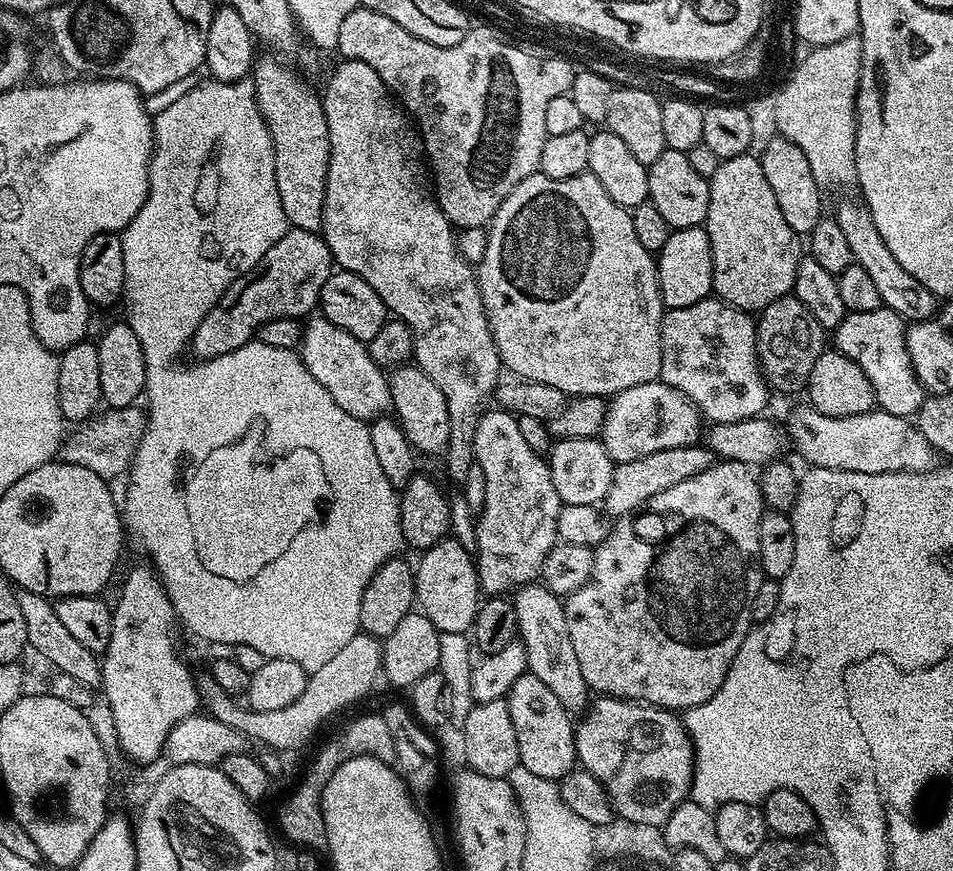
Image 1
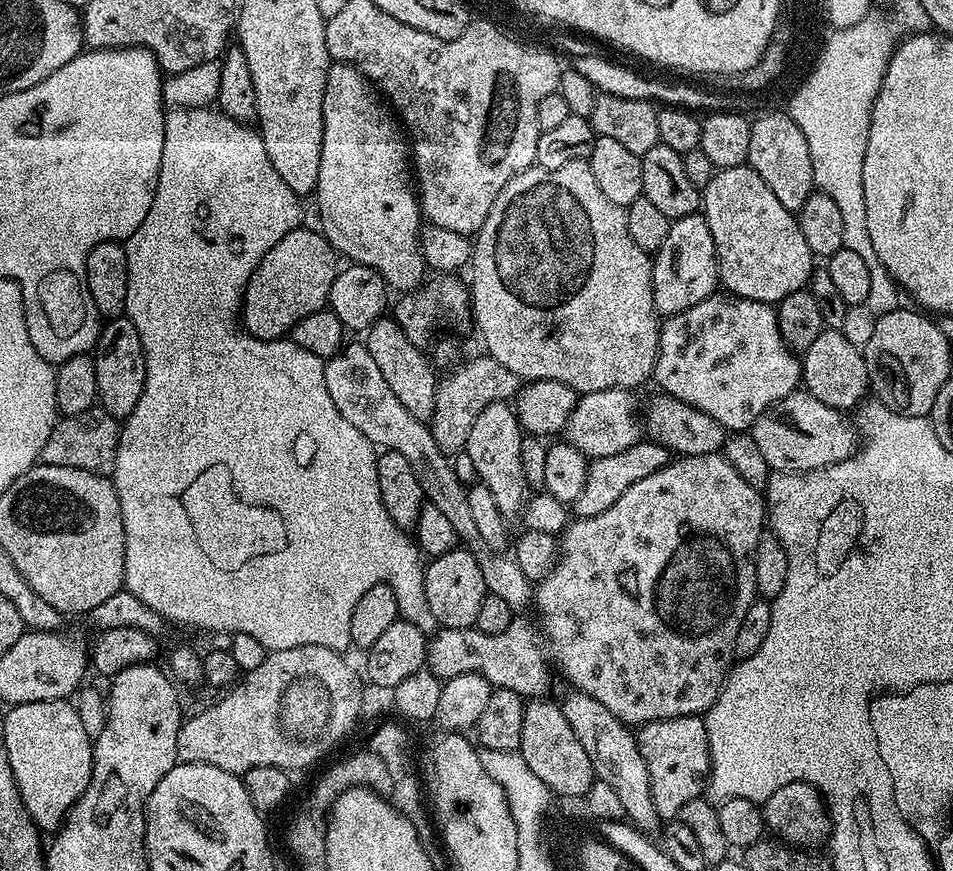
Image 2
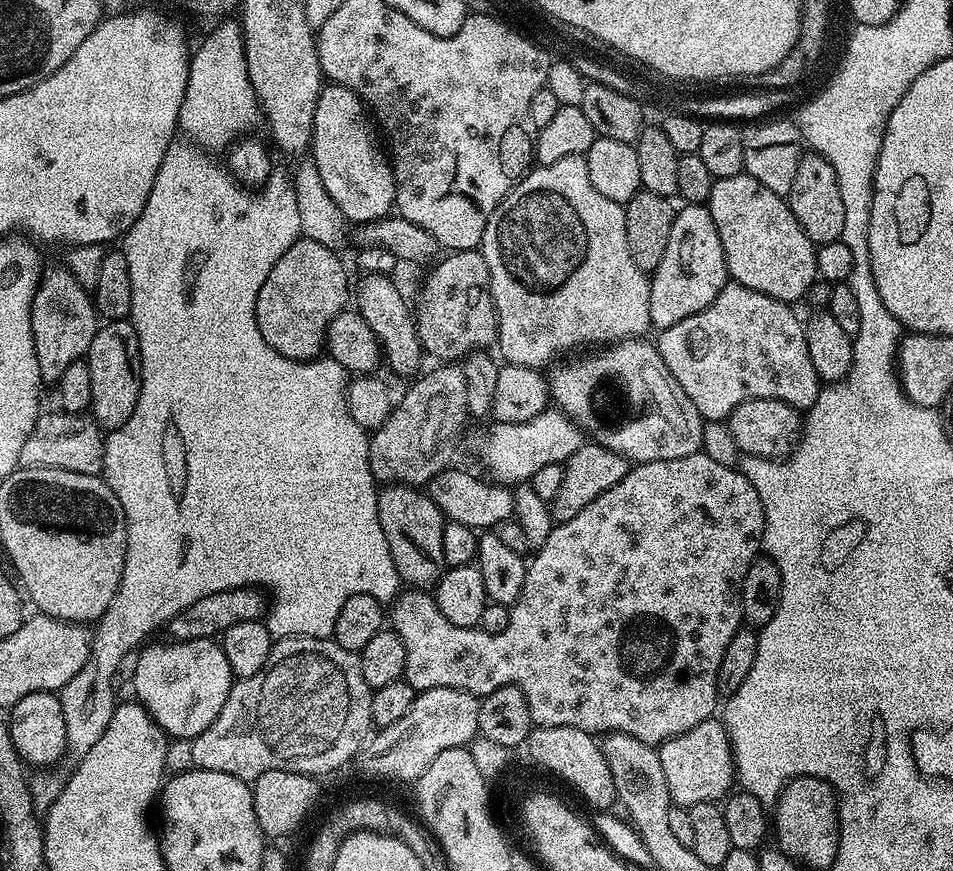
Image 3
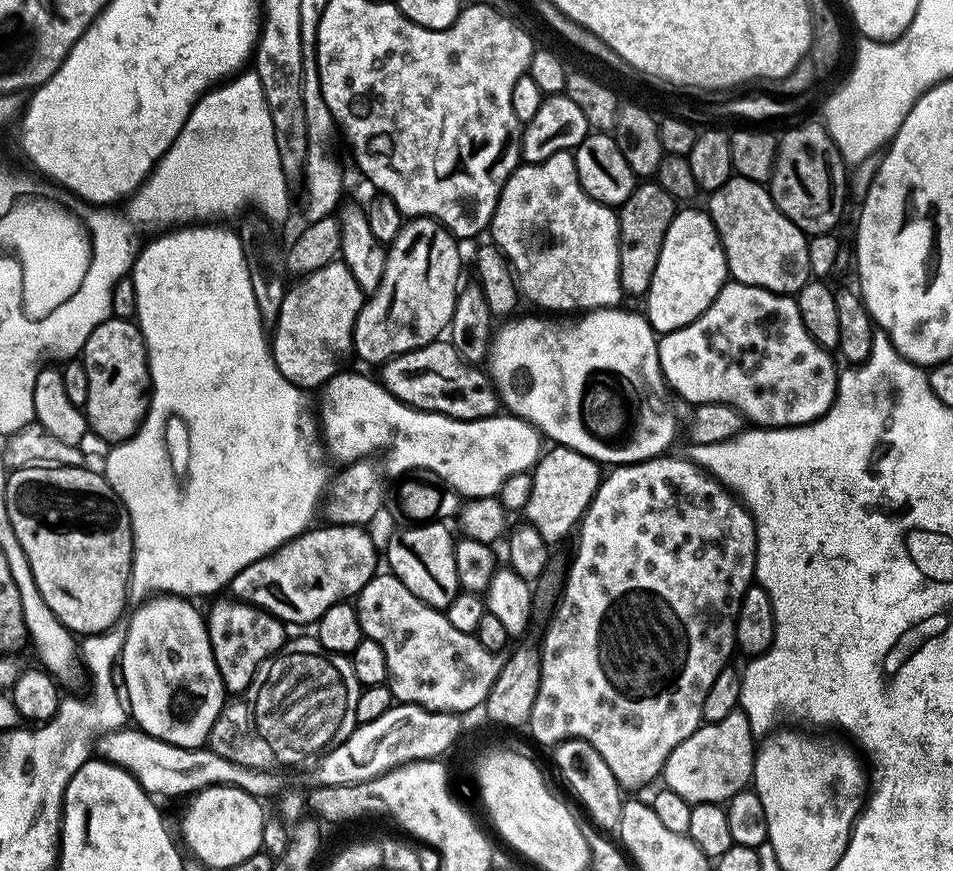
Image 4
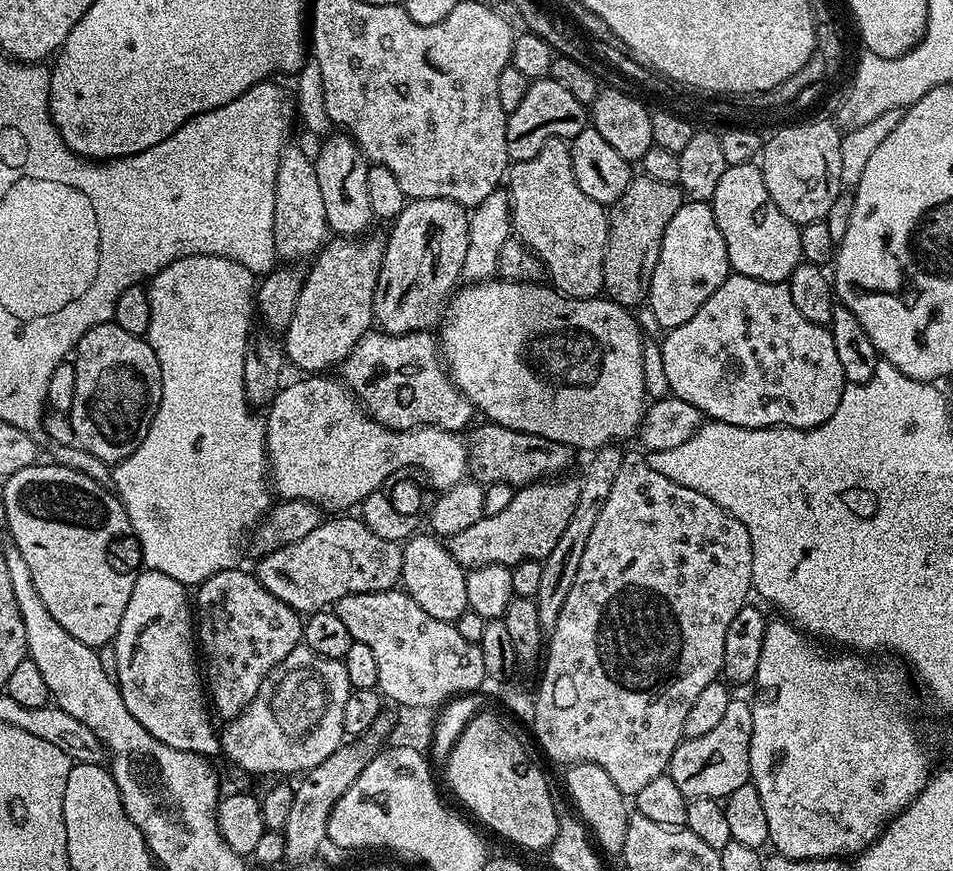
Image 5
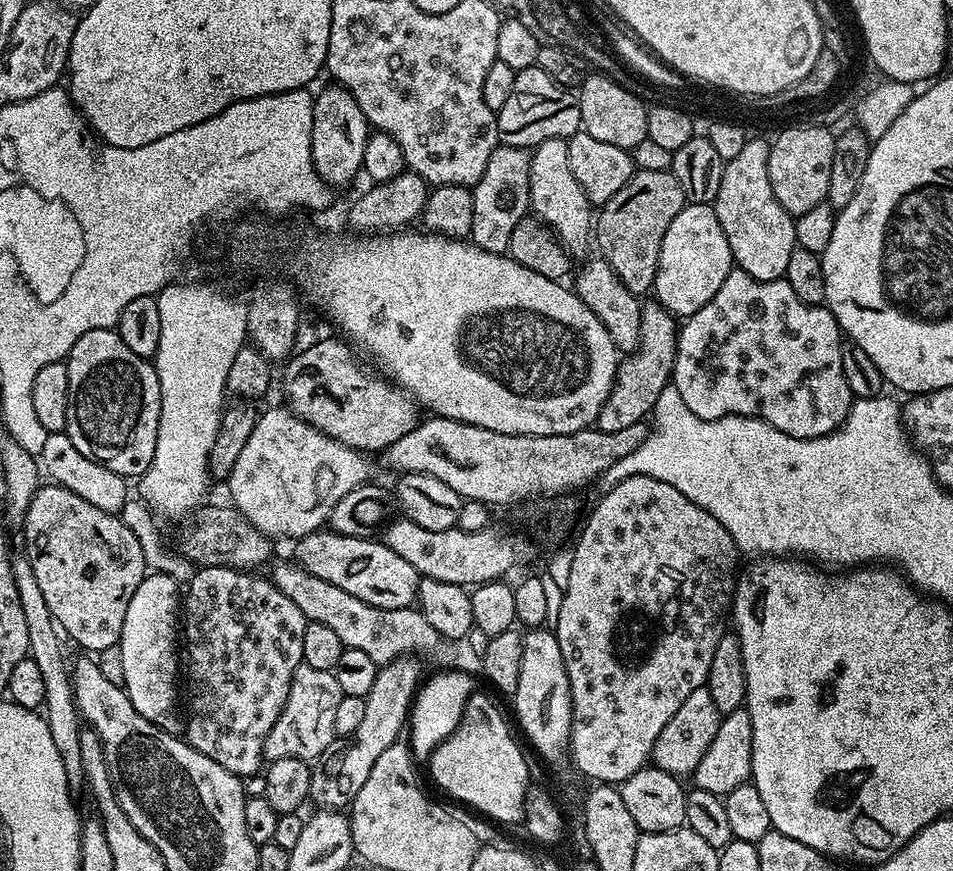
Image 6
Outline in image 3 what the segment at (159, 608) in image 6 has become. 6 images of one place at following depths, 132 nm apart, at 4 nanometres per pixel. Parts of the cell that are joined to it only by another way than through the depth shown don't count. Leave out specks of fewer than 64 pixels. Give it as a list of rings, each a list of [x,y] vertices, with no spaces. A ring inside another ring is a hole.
[[[212,638],[177,640],[168,642],[165,648],[151,644],[139,649],[140,657],[137,658],[136,669],[132,672],[132,688],[136,691],[135,699],[144,705],[147,712],[156,719],[156,725],[163,728],[169,737],[181,736],[184,742],[191,742],[195,736],[205,732],[210,722],[218,718],[222,706],[226,706],[226,698],[234,683],[230,662],[226,662],[223,647]]]

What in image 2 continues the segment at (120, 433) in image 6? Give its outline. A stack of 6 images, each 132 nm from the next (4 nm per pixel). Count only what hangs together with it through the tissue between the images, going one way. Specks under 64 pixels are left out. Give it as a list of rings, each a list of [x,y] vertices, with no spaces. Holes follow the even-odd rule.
[[[127,318],[109,320],[101,327],[100,336],[94,349],[96,377],[98,378],[99,407],[111,416],[127,418],[138,406],[138,398],[142,398],[142,390],[146,382],[146,362],[142,342],[138,338],[138,330],[134,322]]]

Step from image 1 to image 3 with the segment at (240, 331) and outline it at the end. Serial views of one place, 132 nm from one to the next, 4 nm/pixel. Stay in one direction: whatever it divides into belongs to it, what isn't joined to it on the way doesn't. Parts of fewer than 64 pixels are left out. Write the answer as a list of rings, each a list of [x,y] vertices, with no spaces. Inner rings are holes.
[[[298,239],[266,274],[262,290],[258,290],[256,321],[262,338],[291,360],[314,360],[325,351],[326,333],[330,322],[345,311],[350,300],[348,272],[335,251],[318,242]]]

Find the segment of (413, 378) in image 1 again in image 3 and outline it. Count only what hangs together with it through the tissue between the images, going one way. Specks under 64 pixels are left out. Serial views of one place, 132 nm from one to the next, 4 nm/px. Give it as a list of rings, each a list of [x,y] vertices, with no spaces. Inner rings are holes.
[[[365,275],[364,281],[354,288],[354,308],[362,318],[366,318],[366,326],[374,330],[374,334],[380,343],[383,363],[396,376],[408,376],[412,378],[421,371],[420,356],[422,349],[420,339],[416,333],[416,318],[413,309],[408,308],[402,293],[396,289],[391,275],[370,276]]]

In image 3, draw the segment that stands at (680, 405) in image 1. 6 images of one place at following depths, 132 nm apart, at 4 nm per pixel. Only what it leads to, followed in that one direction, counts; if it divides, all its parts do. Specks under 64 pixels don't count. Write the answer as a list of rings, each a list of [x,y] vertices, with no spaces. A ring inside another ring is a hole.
[[[549,406],[538,418],[517,424],[491,425],[492,433],[480,444],[480,456],[497,481],[508,486],[531,481],[542,466],[564,464],[586,443],[585,433],[559,407]]]

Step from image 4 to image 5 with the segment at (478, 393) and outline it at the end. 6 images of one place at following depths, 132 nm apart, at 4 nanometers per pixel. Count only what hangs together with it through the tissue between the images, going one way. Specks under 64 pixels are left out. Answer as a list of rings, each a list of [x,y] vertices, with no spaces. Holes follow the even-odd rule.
[[[369,330],[339,364],[338,376],[360,407],[387,428],[401,432],[439,426],[460,434],[473,423],[472,403],[457,390],[456,383],[448,375],[431,331],[390,336],[386,332]]]

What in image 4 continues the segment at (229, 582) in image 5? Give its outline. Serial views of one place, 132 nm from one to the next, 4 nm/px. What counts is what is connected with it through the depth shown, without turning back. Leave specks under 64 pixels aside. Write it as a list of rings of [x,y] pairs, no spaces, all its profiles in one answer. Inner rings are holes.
[[[235,598],[227,599],[211,601],[212,609],[207,609],[206,623],[210,646],[214,650],[214,662],[218,666],[218,674],[222,674],[224,691],[239,694],[250,686],[261,664],[272,659],[284,647],[286,625],[259,604],[247,604],[244,600]]]

